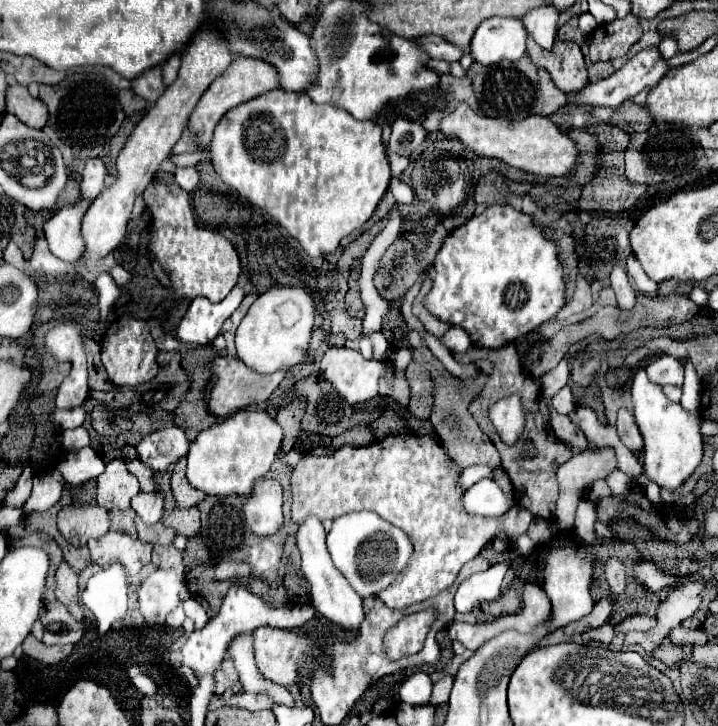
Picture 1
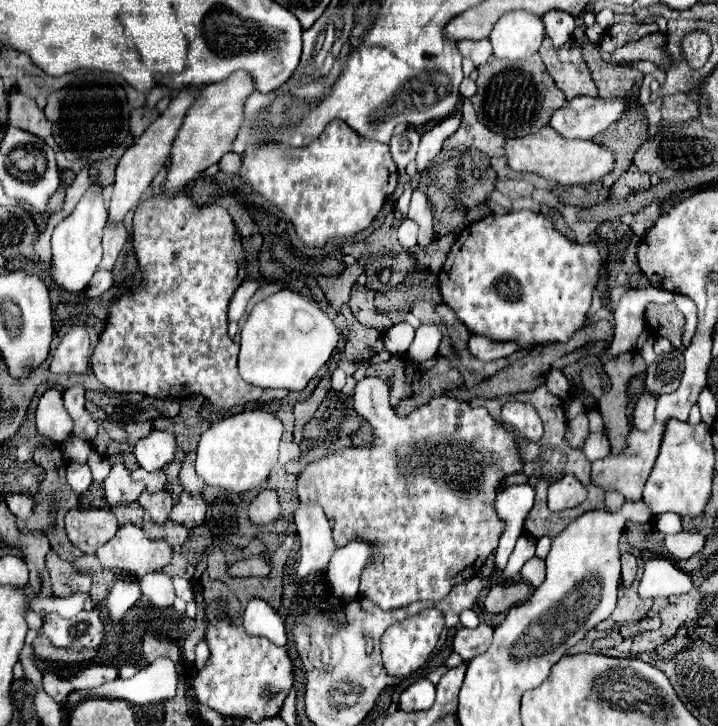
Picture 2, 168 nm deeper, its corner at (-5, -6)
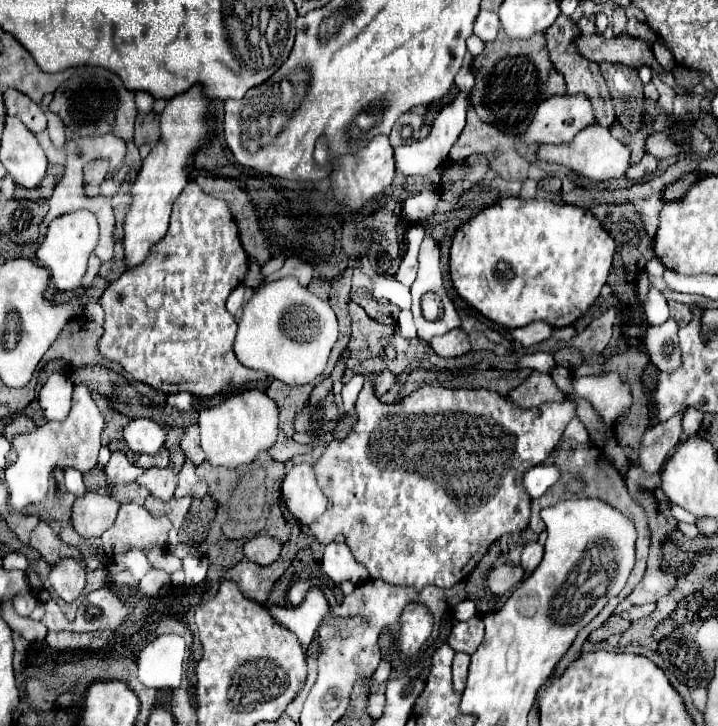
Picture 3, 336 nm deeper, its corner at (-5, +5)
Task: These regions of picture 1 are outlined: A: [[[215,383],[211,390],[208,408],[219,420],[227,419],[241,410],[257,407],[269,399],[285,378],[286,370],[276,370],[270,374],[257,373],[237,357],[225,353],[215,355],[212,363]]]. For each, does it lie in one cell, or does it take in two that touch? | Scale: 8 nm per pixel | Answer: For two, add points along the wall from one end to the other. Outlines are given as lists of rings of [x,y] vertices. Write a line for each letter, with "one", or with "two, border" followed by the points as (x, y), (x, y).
A: one

